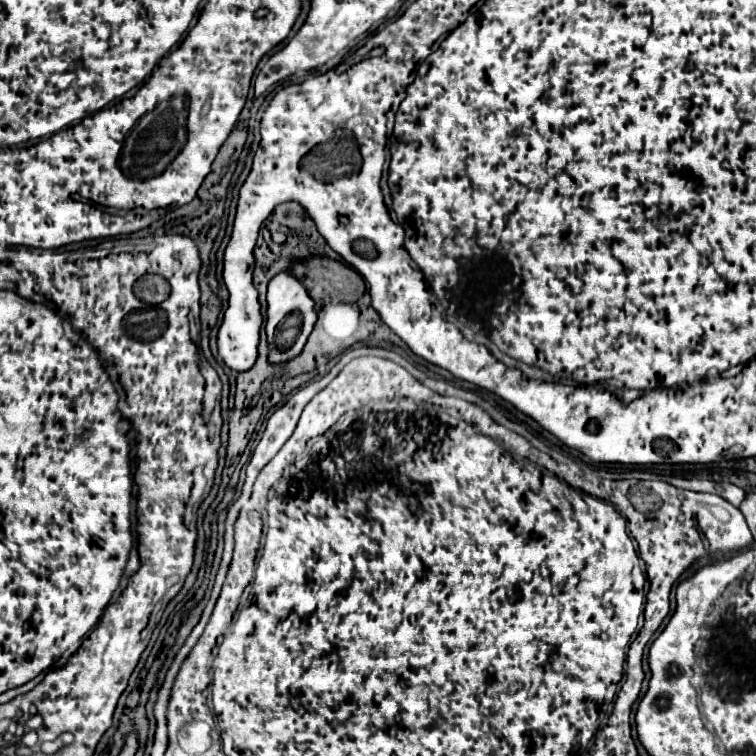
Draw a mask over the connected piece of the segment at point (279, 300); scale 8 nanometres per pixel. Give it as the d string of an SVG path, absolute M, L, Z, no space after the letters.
M278 274L268 284L268 320L266 320L266 334L268 334L268 362L270 364L286 364L296 358L316 322L314 302L308 296L306 288L292 278L290 274Z

